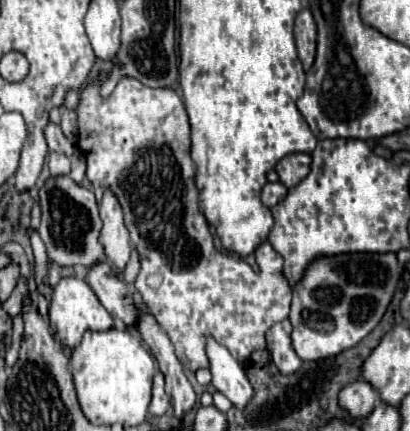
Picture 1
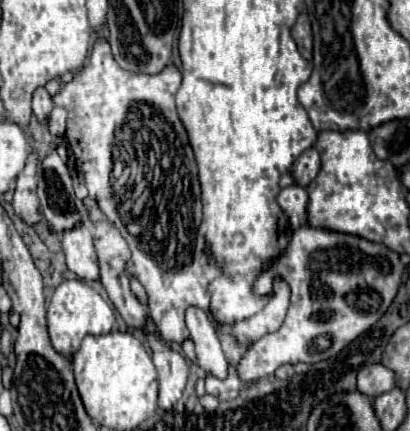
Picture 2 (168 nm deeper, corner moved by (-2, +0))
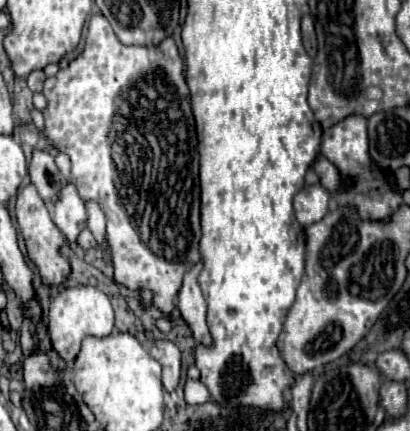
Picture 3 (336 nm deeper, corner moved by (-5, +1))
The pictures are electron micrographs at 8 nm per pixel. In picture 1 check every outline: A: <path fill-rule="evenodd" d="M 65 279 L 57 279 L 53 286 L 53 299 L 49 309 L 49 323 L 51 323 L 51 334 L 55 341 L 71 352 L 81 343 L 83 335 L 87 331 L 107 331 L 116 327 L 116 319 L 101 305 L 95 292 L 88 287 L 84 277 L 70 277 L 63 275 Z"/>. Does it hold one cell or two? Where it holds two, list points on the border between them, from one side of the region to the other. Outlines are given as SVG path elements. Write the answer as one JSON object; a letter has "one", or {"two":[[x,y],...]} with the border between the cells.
{"A":"one"}

